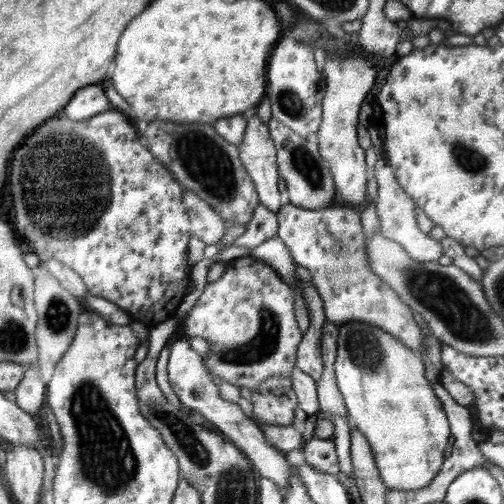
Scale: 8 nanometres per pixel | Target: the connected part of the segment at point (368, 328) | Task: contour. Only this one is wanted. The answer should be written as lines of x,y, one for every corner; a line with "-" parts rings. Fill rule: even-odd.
346,322
338,327
334,372
349,418
367,438
383,483
388,489
394,490
426,488
440,472
439,468
445,461
444,452
451,430
442,402
435,396
431,383
425,377
424,363
420,356
404,347
394,336
372,324

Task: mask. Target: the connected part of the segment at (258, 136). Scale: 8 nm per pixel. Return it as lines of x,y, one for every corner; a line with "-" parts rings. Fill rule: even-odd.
258,115
247,120
239,157
255,184
259,204
277,213
285,194
278,189
277,152
268,125

